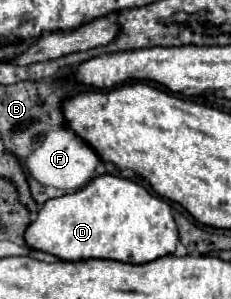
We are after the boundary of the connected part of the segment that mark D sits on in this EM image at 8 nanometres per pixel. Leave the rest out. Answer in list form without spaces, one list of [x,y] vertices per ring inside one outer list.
[[[110,174],[98,176],[82,190],[48,200],[38,218],[26,230],[26,244],[66,262],[80,260],[118,260],[146,264],[174,254],[178,228],[170,204],[152,196],[144,186]]]

